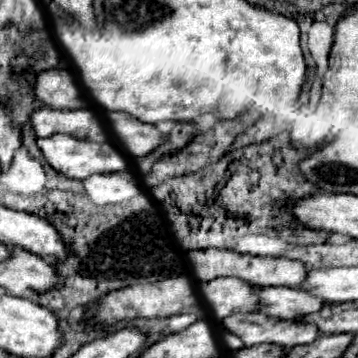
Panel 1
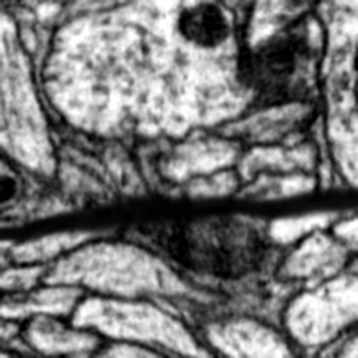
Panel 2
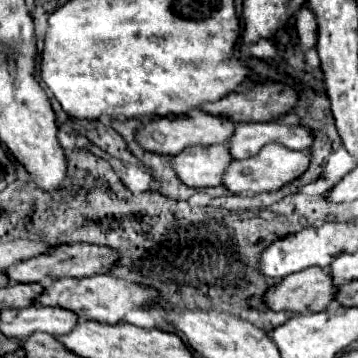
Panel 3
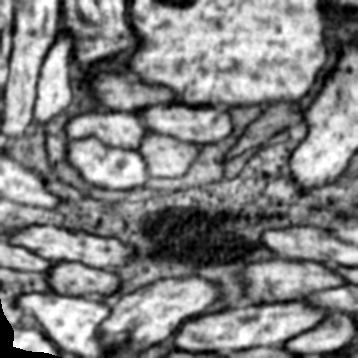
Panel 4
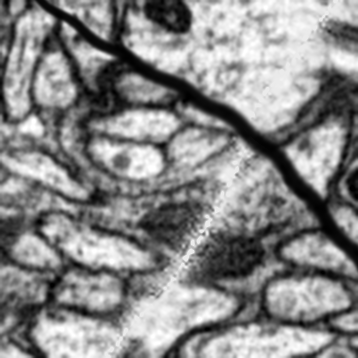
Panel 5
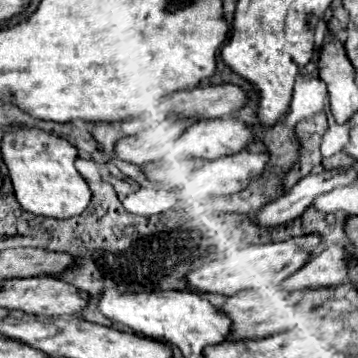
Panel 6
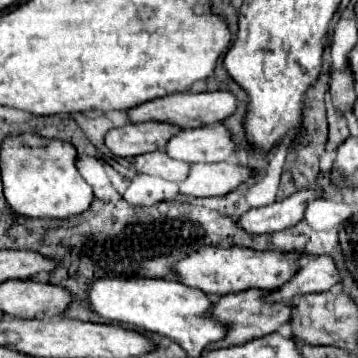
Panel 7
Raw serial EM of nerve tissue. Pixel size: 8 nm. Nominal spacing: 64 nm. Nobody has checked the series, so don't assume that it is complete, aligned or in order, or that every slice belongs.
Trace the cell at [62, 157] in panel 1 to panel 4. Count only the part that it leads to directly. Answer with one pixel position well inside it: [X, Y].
[120, 170]

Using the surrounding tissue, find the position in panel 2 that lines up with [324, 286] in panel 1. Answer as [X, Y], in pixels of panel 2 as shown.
[3, 264]

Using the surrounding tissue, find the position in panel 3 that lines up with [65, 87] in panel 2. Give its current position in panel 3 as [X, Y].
[64, 71]

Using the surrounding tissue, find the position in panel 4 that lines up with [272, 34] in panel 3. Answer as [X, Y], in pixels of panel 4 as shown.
[97, 22]

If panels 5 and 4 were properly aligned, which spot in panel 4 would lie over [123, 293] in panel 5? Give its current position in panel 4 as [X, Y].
[126, 285]

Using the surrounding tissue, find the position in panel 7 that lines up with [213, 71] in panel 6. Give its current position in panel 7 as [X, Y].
[217, 74]

